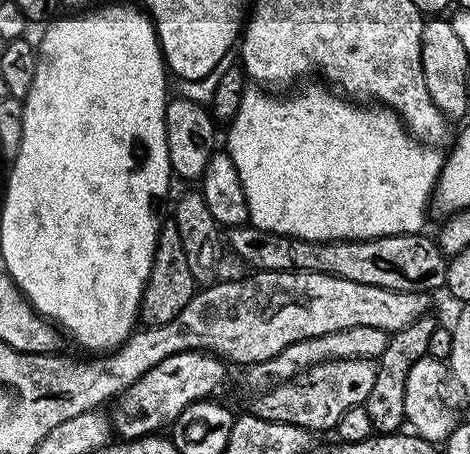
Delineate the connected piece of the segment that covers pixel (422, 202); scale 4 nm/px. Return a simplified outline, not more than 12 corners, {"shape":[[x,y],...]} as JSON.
{"shape":[[313,84],[246,87],[227,151],[248,223],[420,233],[442,153]]}

